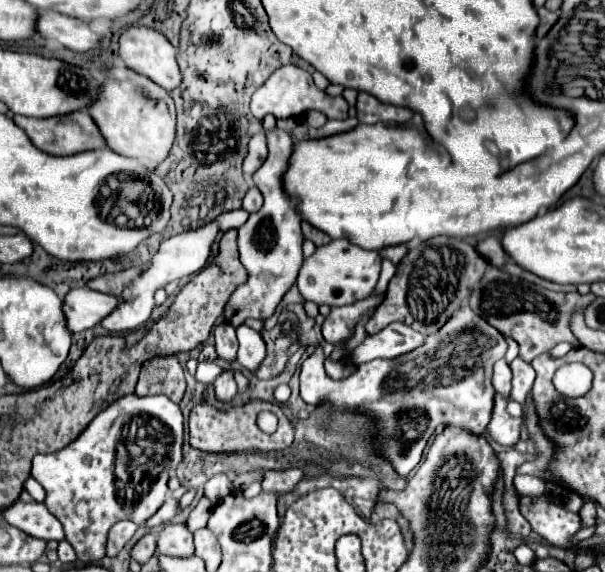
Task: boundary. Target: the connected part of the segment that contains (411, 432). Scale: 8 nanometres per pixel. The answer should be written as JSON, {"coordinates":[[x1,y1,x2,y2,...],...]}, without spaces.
{"coordinates":[[462,306,444,326,440,332,426,338,426,344,412,354,404,354,394,360,370,360,356,366,356,372,342,380,332,380,324,368,302,368,300,370,300,396,310,404,328,402,334,408,354,408,356,414,366,416,374,422,374,436,372,446,374,452,382,454,394,468,400,478,406,478,408,472,420,462,422,450,428,444,430,436,446,426,456,424,462,428,472,430,474,434,482,434,492,418,494,410,494,386,492,376,484,372,484,362,488,360,490,350,506,354,506,338,490,326,484,318,480,318,470,306]]}

